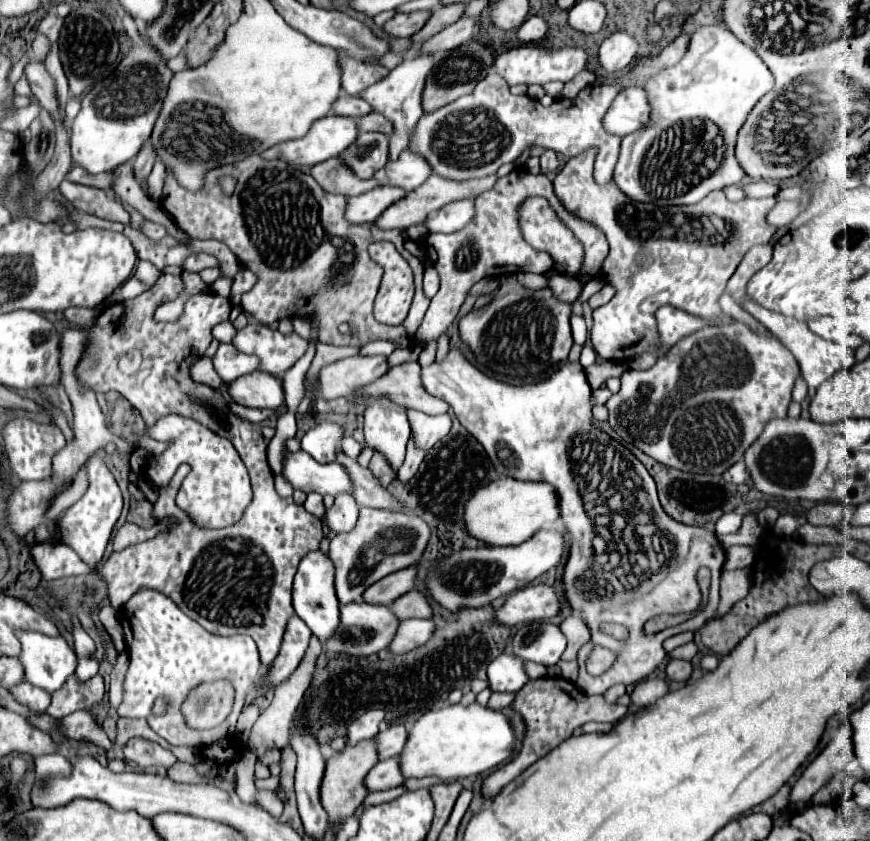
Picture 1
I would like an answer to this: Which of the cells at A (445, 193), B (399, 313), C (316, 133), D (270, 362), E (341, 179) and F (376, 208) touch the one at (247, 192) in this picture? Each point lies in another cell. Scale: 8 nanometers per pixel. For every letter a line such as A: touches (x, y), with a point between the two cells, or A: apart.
A: touches (386, 229)
B: touches (381, 278)
C: touches (282, 160)
D: touches (262, 323)
E: touches (324, 189)
F: touches (350, 221)

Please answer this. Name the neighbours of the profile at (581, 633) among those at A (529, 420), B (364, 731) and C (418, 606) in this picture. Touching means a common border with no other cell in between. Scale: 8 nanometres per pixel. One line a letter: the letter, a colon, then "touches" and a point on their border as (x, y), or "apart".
A: touches (586, 628)
B: apart
C: apart

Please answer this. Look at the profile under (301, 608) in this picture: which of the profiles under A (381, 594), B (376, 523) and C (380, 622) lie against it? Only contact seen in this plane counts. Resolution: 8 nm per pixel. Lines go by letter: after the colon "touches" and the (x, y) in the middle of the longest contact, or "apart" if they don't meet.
A: apart
B: touches (334, 577)
C: touches (336, 627)

